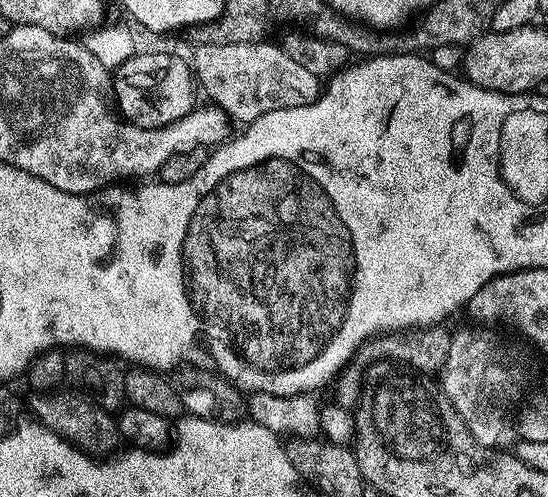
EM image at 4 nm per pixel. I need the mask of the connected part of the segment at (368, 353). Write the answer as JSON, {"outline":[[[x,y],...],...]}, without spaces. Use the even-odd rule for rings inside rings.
{"outline":[[[432,326],[430,328],[412,328],[402,332],[388,332],[382,336],[374,336],[366,344],[355,351],[355,357],[349,361],[346,368],[339,373],[334,381],[334,403],[343,408],[351,408],[353,402],[358,401],[359,392],[363,389],[363,377],[374,364],[383,360],[392,361],[400,366],[406,366],[414,371],[424,374],[435,374],[440,371],[449,354],[452,333],[446,332],[446,327]]]}

